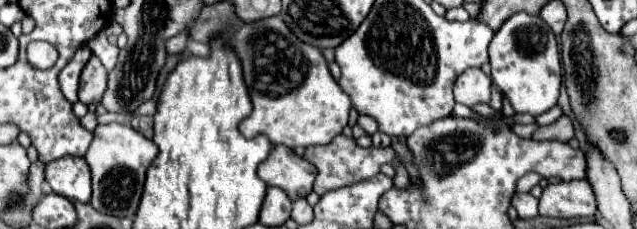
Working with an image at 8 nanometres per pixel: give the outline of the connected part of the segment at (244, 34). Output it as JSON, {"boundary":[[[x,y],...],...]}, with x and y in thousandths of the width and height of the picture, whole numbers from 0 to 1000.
{"boundary":[[[422,74],[422,83],[378,109],[378,127],[372,127],[369,153],[363,162],[363,188],[378,258],[385,362],[397,441],[397,493],[375,546],[381,598],[394,607],[407,581],[416,581],[429,633],[441,624],[457,651],[466,651],[466,642],[488,642],[488,633],[513,633],[526,590],[538,572],[548,520],[551,432],[516,319],[504,214],[463,170],[463,153],[444,100],[441,74]]]}

